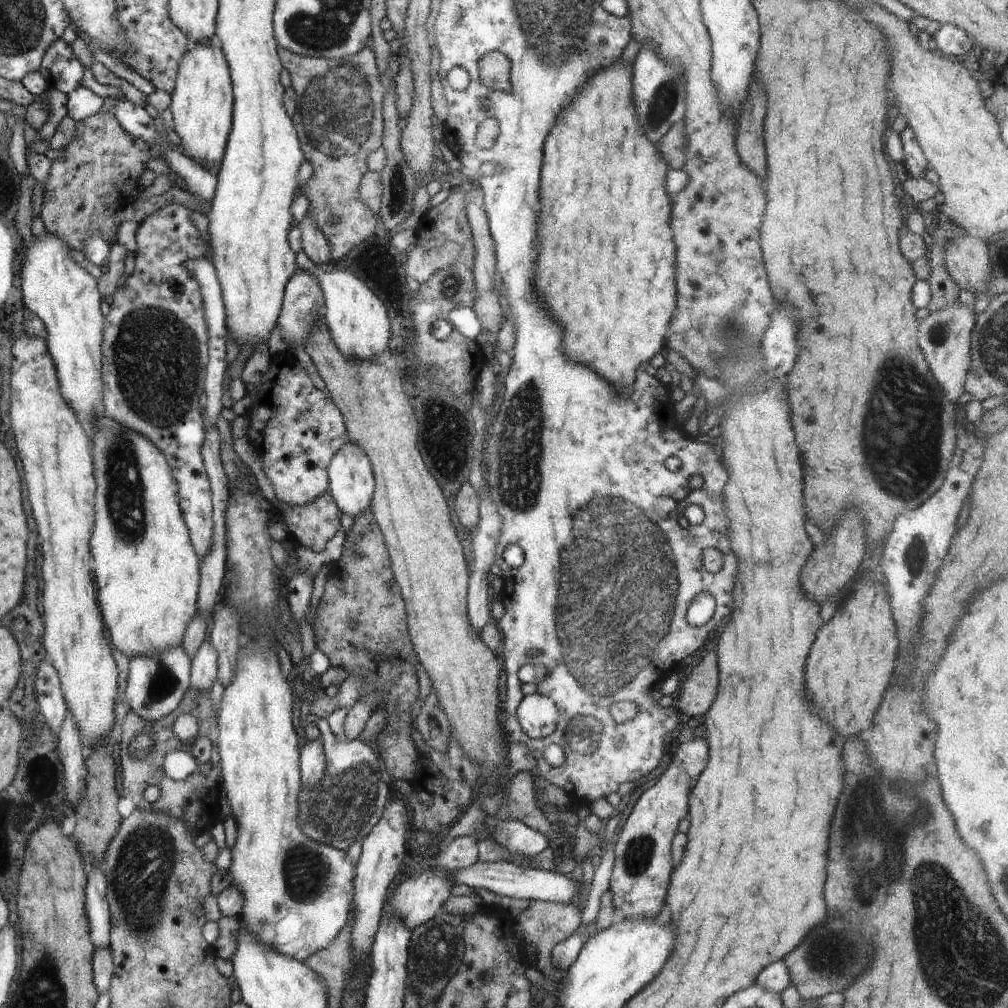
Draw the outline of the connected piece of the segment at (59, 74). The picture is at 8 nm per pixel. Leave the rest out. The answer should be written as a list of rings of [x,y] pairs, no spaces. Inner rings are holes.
[[[58,40],[49,49],[38,72],[50,88],[68,95],[81,86],[85,69],[75,58],[71,46],[64,40]]]

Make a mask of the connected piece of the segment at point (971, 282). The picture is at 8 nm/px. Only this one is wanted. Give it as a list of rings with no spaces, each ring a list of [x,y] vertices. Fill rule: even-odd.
[[[955,233],[944,255],[945,268],[960,289],[986,294],[992,274],[984,239]]]

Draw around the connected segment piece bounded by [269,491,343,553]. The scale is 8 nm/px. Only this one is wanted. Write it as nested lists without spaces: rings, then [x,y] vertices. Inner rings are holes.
[[[329,491],[318,496],[313,502],[304,505],[290,505],[279,500],[278,504],[271,504],[269,514],[272,520],[286,526],[286,538],[290,538],[296,544],[316,553],[323,552],[326,549],[328,542],[341,528],[343,516]]]

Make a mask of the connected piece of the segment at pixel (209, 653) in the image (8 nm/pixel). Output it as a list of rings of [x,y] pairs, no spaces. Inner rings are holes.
[[[208,636],[191,657],[192,691],[210,691],[218,675],[218,654]]]

